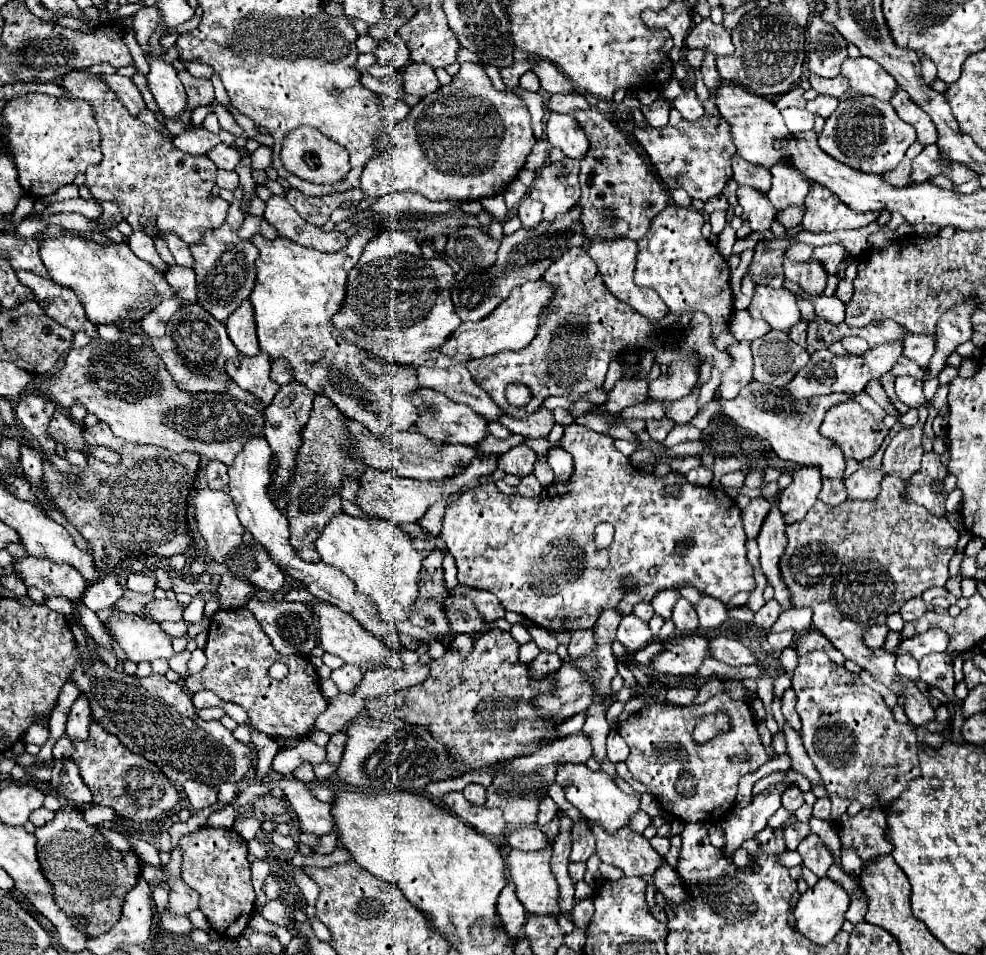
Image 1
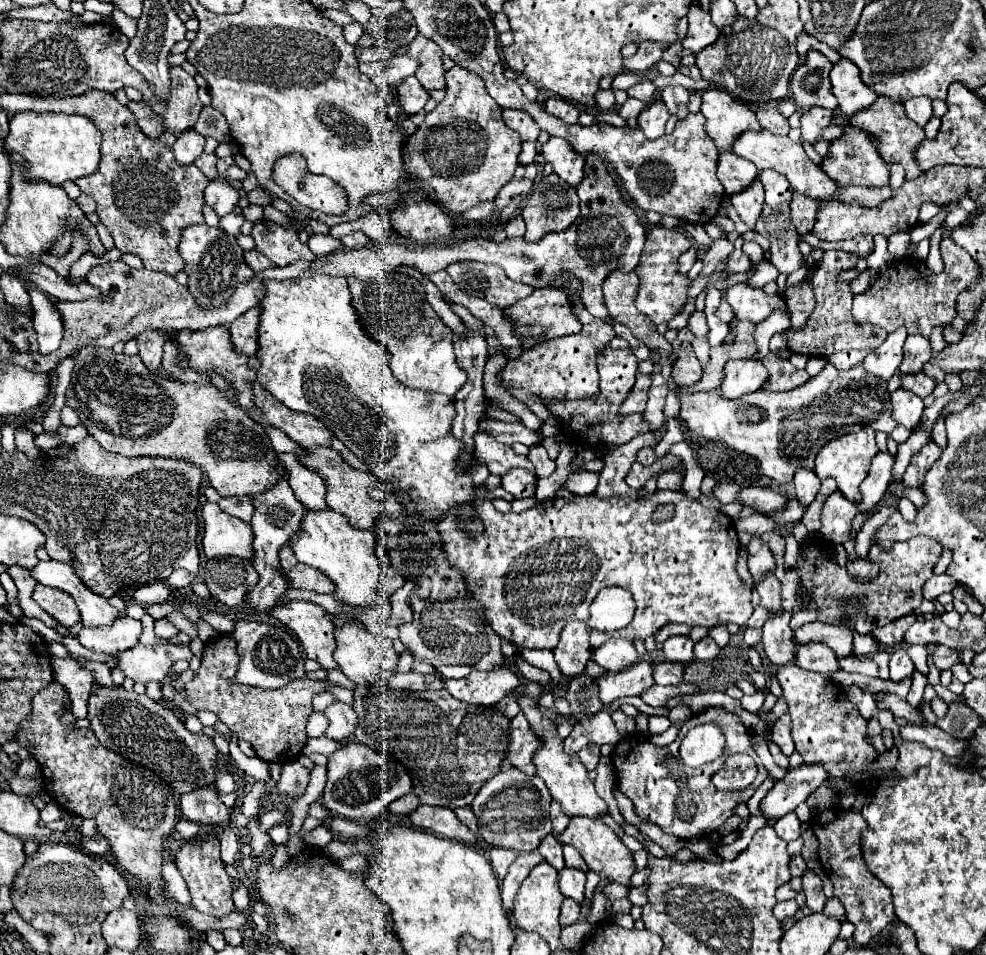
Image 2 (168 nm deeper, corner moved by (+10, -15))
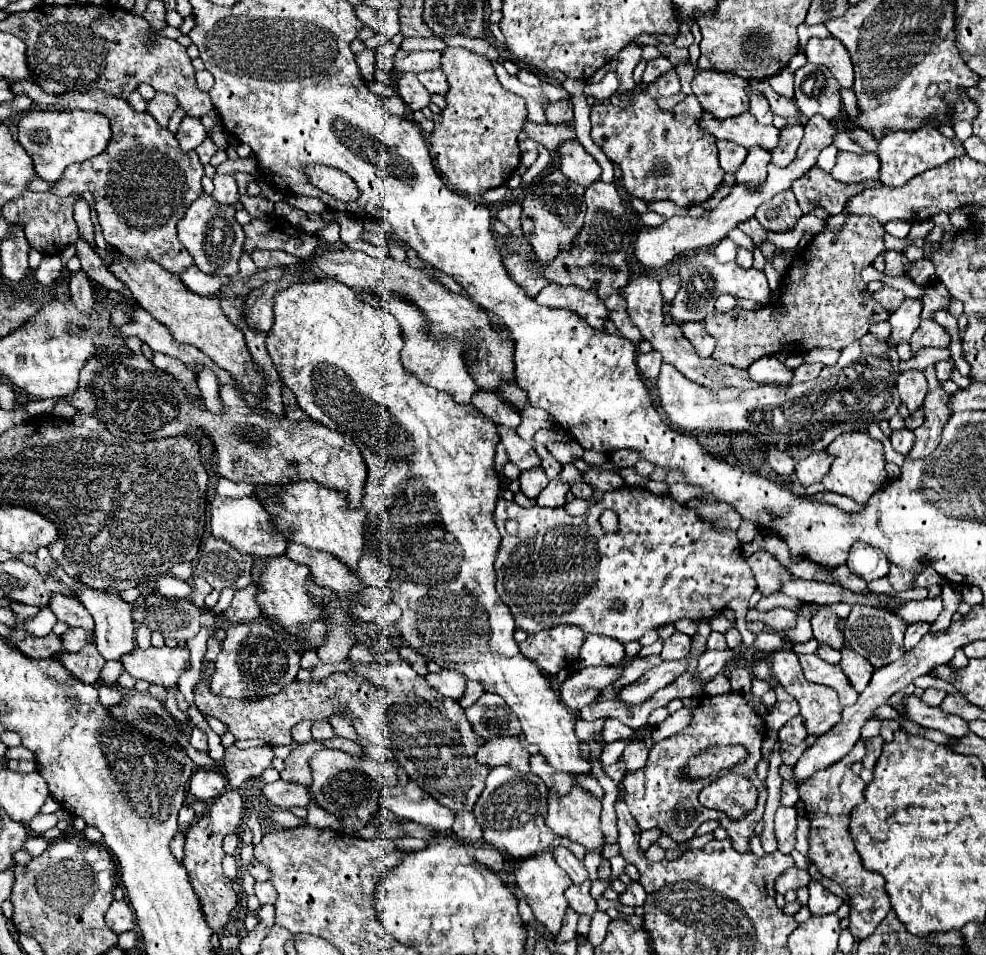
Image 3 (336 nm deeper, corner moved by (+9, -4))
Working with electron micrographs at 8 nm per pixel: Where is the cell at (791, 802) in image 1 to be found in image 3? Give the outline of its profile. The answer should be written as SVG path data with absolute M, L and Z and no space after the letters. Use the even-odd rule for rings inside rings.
M779 806L775 814L775 834L779 840L779 850L785 854L791 854L795 848L795 828L797 828L795 808Z

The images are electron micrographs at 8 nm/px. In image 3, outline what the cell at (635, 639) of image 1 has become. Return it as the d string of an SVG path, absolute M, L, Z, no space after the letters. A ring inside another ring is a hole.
M587 634L579 664L581 666L619 666L625 660L625 648L619 640L611 640L611 636L595 636Z

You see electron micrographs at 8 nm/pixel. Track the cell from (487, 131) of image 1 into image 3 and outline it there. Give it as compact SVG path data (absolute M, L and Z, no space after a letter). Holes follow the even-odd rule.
M447 48L441 56L441 68L447 76L449 90L441 120L429 132L429 146L443 180L467 198L481 198L487 190L509 180L521 162L517 136L527 118L525 100L505 90L491 62L467 48Z

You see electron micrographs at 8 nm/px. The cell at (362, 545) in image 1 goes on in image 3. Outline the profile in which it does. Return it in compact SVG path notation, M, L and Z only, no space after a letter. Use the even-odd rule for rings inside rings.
M301 480L283 488L273 488L271 494L261 500L261 504L277 514L279 520L275 524L287 536L289 542L329 552L339 558L351 572L357 572L357 562L363 554L365 544L365 512L361 508L351 510L343 492L327 490L315 480ZM279 500L283 500L283 504L279 504Z

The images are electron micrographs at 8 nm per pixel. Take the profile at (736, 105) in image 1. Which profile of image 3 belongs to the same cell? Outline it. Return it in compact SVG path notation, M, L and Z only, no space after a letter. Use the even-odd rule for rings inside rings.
M699 70L691 82L693 94L699 98L705 112L717 120L729 116L739 116L747 112L749 94L745 90L745 80L729 74L719 74L715 70Z

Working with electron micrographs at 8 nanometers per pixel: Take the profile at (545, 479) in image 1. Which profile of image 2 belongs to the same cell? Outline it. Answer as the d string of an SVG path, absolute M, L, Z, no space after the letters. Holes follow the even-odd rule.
M478 431L474 435L476 451L478 451L478 465L488 465L492 475L506 475L514 467L524 467L534 473L534 465L528 457L516 455L510 445L498 443L488 431Z

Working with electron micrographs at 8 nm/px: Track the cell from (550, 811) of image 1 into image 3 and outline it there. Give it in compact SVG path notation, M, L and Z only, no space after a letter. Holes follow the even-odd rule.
M555 846L555 848L551 850L551 854L555 856L557 864L569 874L569 878L571 878L573 882L583 882L583 880L589 878L585 866L583 866L565 846Z

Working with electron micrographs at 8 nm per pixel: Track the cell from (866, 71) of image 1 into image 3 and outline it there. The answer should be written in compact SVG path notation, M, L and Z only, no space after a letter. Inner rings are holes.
M811 38L805 56L813 64L825 66L841 84L841 88L853 88L853 64L847 48L837 38Z

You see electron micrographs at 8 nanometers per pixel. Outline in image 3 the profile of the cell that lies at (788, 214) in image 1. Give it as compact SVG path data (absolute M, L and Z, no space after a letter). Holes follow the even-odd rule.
M811 168L807 174L803 174L799 180L791 184L791 190L801 206L801 210L813 212L813 208L823 208L829 214L843 212L845 202L863 192L865 188L879 188L879 180L865 180L859 184L843 184L835 178L831 178L821 168Z

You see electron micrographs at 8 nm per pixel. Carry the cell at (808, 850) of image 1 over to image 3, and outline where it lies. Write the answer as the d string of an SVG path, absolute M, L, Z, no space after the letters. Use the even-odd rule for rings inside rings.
M811 878L811 884L807 886L809 888L809 910L811 914L819 916L819 914L831 914L831 912L837 912L837 908L841 906L841 898L827 892L827 888L817 882L815 878Z

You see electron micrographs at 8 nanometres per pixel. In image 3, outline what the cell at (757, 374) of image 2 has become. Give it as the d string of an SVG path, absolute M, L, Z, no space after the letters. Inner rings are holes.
M761 356L747 368L747 374L757 384L787 384L793 378L793 370L789 370L777 356Z

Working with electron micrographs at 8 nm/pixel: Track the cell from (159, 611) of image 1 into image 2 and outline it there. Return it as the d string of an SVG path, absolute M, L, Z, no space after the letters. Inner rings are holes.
M120 617L114 627L82 627L78 641L82 647L94 653L116 655L138 643L142 633L142 623L130 617Z

